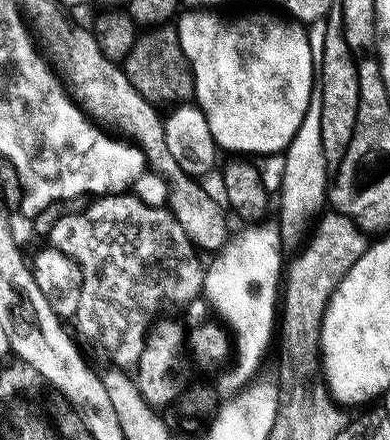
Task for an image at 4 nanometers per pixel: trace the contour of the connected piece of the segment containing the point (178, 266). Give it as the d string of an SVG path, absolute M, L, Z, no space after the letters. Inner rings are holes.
M130 192L109 193L99 195L92 200L91 205L81 211L80 214L65 215L52 227L49 236L49 245L52 250L62 254L68 262L76 261L79 264L79 298L75 301L75 329L87 341L99 345L99 349L119 368L119 371L131 371L136 368L141 359L141 355L146 351L149 344L147 332L151 329L151 324L155 321L155 316L162 311L166 305L187 305L195 296L202 294L205 289L205 276L203 277L203 265L199 262L200 250L191 242L189 235L185 233L185 228L177 221L170 209L164 206L153 206L150 200L139 197L130 197Z

